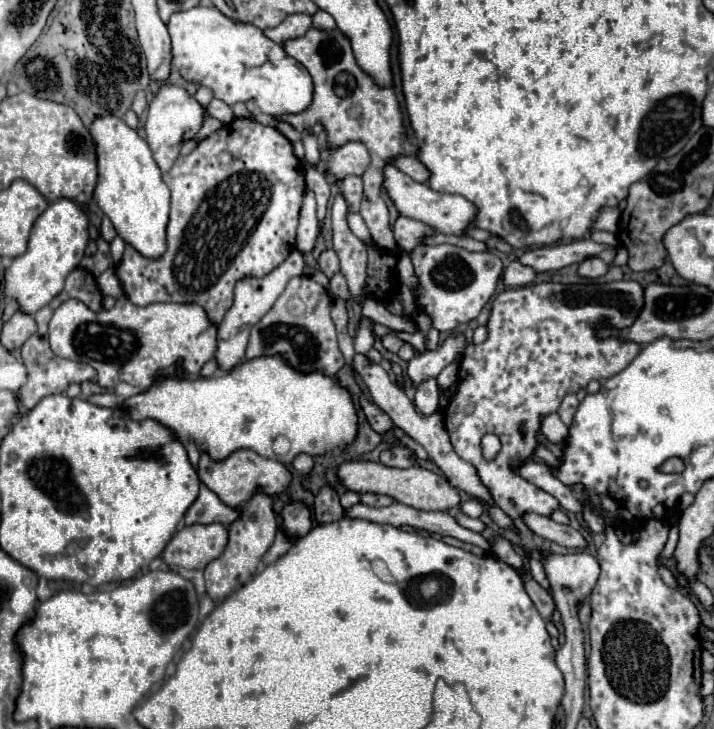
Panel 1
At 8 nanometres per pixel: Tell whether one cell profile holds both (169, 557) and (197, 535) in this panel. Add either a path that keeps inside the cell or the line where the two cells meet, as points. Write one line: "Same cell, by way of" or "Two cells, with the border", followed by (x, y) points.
Same cell, by way of (191, 529)

